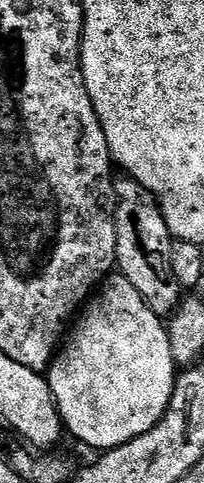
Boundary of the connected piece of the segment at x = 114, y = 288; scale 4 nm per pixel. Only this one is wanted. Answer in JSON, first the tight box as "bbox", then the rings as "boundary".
{"bbox":[48,274,176,450],"boundary":[[[111,274],[97,289],[96,298],[91,299],[77,317],[68,339],[61,345],[48,369],[48,379],[50,392],[54,395],[58,413],[69,435],[71,432],[80,443],[97,450],[119,448],[124,442],[152,430],[152,426],[156,426],[168,410],[176,379],[176,365],[167,325],[163,317],[148,310],[144,298],[140,298],[140,290],[136,290],[128,278]]]}

